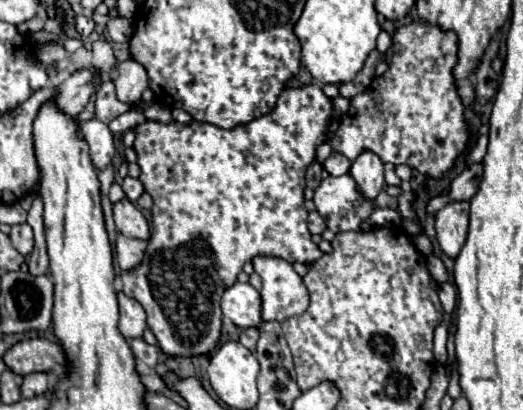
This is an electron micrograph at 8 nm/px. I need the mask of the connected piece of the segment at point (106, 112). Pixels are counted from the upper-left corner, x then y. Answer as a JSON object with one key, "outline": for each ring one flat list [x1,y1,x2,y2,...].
{"outline":[[111,80,101,82,97,90,97,98,95,98,95,118,109,124,113,118,117,118,119,114,127,110,129,110,129,104,117,100,115,96,115,84]]}

